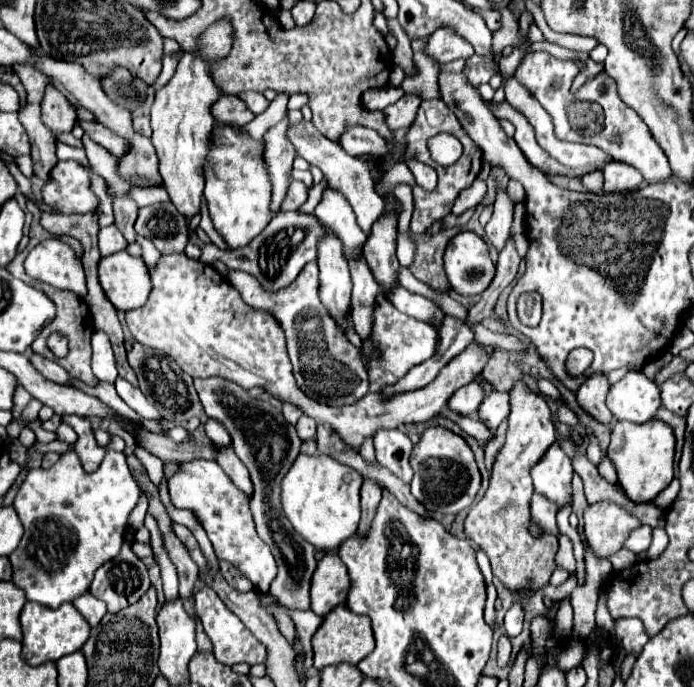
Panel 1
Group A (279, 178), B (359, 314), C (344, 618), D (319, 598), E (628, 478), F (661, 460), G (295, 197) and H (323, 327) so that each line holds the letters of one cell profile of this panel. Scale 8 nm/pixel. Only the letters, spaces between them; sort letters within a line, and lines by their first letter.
A
B
C
D
E F
G
H

